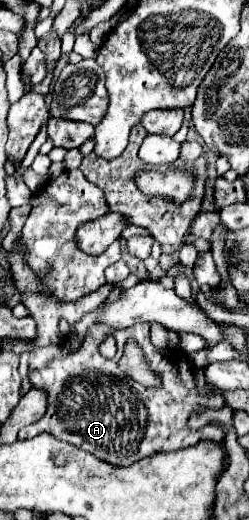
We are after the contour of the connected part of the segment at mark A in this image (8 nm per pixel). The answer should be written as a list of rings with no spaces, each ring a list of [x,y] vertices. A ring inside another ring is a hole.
[[[139,323],[139,325],[133,325],[125,331],[113,333],[113,337],[117,341],[117,355],[113,359],[105,359],[99,353],[99,345],[105,337],[107,337],[105,327],[93,327],[93,331],[89,333],[89,339],[85,339],[83,347],[77,351],[65,353],[65,349],[61,345],[55,345],[55,347],[41,347],[41,349],[31,353],[31,375],[29,375],[29,379],[33,383],[33,387],[41,387],[49,393],[49,407],[47,407],[47,413],[43,415],[43,419],[39,419],[37,423],[19,431],[19,439],[31,439],[35,435],[49,433],[59,441],[67,441],[79,449],[91,451],[97,459],[111,463],[111,465],[119,465],[119,467],[133,465],[139,459],[151,457],[157,453],[169,453],[169,451],[185,449],[185,447],[195,445],[203,439],[213,441],[213,443],[223,443],[225,435],[221,431],[189,431],[189,427],[187,427],[191,413],[201,413],[205,409],[223,409],[225,399],[221,395],[211,395],[211,393],[203,393],[197,389],[195,377],[193,377],[193,365],[181,349],[177,349],[177,347],[175,349],[157,349],[149,339],[149,323]],[[129,337],[139,337],[139,345],[149,351],[147,359],[163,381],[163,385],[159,389],[147,389],[147,387],[139,385],[137,381],[133,381],[131,377],[127,377],[119,371],[117,361],[123,355],[123,347],[125,347]]]

